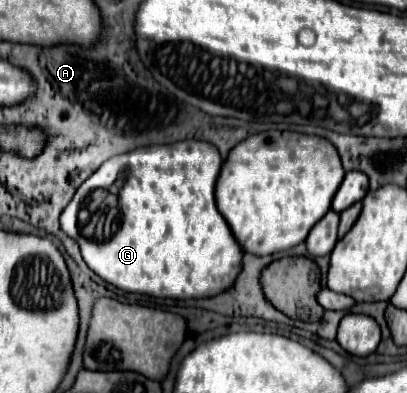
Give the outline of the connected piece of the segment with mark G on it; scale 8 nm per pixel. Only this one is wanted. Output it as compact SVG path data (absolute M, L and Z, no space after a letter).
M182 140L176 144L168 144L168 146L146 146L146 148L138 148L134 152L114 156L114 158L106 160L88 180L82 182L82 186L76 190L74 198L70 200L70 204L66 206L66 210L60 216L60 228L66 236L70 236L72 240L78 242L82 258L88 264L88 268L94 270L102 280L114 284L116 288L120 288L124 292L138 292L138 294L148 294L148 296L156 296L156 298L176 298L176 300L216 296L216 294L224 292L226 288L230 288L230 284L236 280L236 276L240 272L240 260L242 260L242 246L236 242L234 234L230 232L226 220L222 218L222 214L218 212L216 202L214 202L214 186L216 186L220 168L222 168L222 158L220 158L218 148L214 144L202 142L202 140Z

